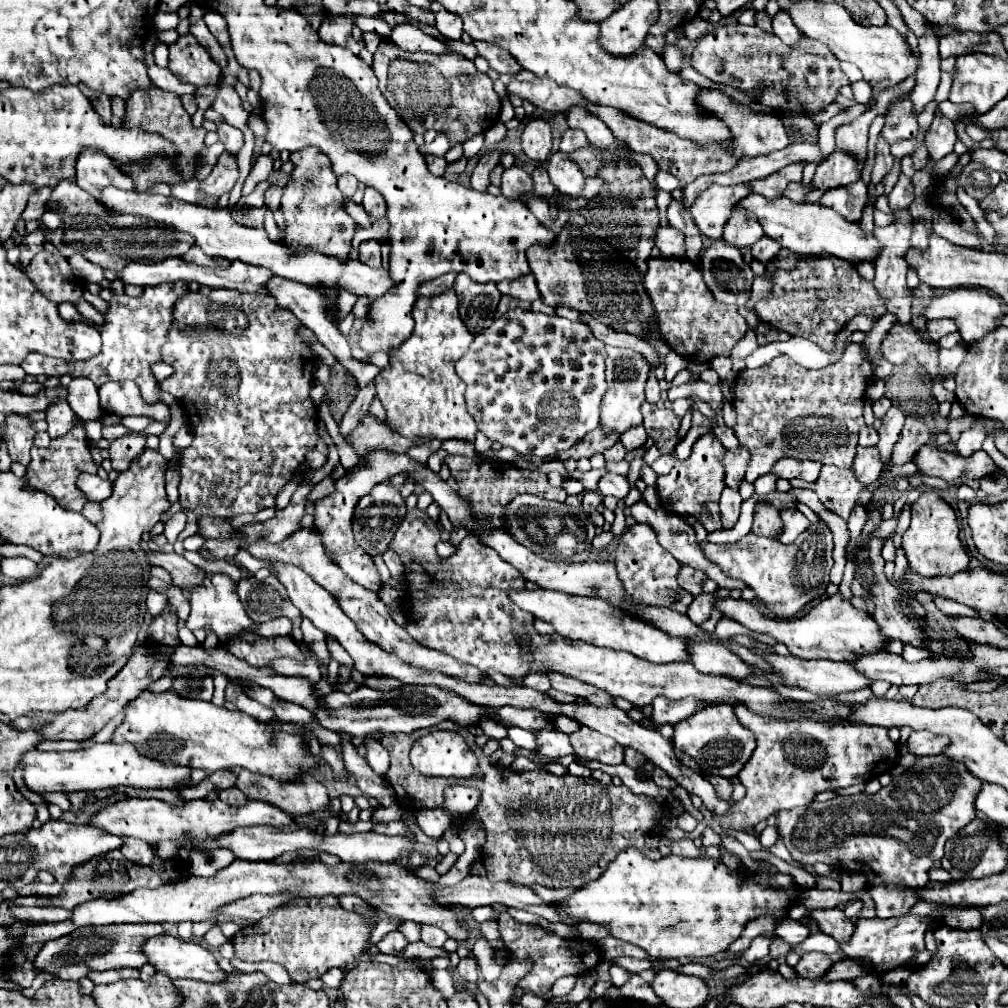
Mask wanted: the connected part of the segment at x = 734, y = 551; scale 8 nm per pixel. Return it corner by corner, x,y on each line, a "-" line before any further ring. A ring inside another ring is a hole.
818,519
818,523
812,523
790,545
784,545
778,539
760,537
756,533
748,533
744,539
732,545
714,545
708,541
702,543
702,549
708,559
718,563
728,577
742,579
750,589
754,589
758,599
766,603
766,607
780,619
794,617
806,603
826,593
826,587
830,583
828,573
834,565
832,547
832,531
822,519
-
798,567
802,567
802,575
796,575

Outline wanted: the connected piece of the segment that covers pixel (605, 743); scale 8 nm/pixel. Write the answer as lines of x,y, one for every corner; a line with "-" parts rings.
582,727
570,735
570,743
574,747
574,753
586,759
596,759
606,765
618,765
624,761
624,747
616,743
614,739
608,739
590,727

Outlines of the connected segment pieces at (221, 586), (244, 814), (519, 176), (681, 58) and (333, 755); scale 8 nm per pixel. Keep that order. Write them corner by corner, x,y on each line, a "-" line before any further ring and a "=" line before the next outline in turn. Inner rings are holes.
208,573
206,581
198,589
194,589
190,595
192,611
190,611
190,617
186,621
186,627
190,631
194,631
194,629
202,629
204,625
210,625
212,631
218,635
220,643
224,643
226,639
230,639
234,635
240,635
242,631
250,631
252,619
246,615
244,605
240,603
234,589
236,589
236,583
230,577
220,575
220,573
216,573
216,575
=
122,799
118,803
112,803
104,809
100,809
90,825
100,827
102,831
108,831
112,835
132,835
146,843
160,843
164,839
180,839
182,835
188,835
188,839
206,839
206,837
218,837
220,833
238,829
238,827
254,827
254,825
272,825
272,827
284,827
292,823
292,815
284,815
284,811
276,811
270,803
248,800
244,807
228,807
224,801
188,801
182,807
158,801
158,799
=
512,165
502,173
502,195
510,201
518,199
520,193
532,189
532,177
524,167
=
664,45
662,59
664,59
664,63
666,63
668,71
678,73
678,71
682,69
684,61
686,61
686,55
684,55
684,53
682,53
682,49
680,49
680,47
676,47
676,45
=
328,745
322,746
322,758
327,762
336,776
345,771
343,760
334,748

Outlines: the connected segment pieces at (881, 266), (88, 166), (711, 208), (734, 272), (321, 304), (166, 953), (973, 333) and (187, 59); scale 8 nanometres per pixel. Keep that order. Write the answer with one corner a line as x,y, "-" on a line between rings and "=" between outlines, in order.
896,209
894,211
896,221
882,227
880,231
874,231
876,241
880,243
880,255
876,257
876,277
874,277
874,285
880,291
880,295
884,295
888,299
888,311
898,315
898,323
908,325
910,323
910,307
912,307
912,297
910,297
910,289
906,287
906,273
908,273
908,265
904,261
904,255
910,247
910,237
912,237
912,213
910,209
=
82,151
82,155
76,159
76,183
94,199
100,197
100,189
106,185
134,189
132,179
120,173
112,159
108,159
102,151
=
738,183
728,187
710,185
706,191
702,191
690,207
690,215
700,233
708,239
720,239
722,227
732,213
732,205
744,199
750,189
750,183
=
714,241
714,245
702,253
702,275
718,303
742,307
748,301
754,273
740,249
724,241
=
274,277
268,281
268,289
270,293
276,297
276,303
282,307
282,309
290,309
308,329
312,329
318,339
322,341
322,345
332,351
332,355
338,359
338,363
342,363
350,375
354,375
356,383
360,389
368,387
368,383
380,373
380,369
374,365
368,365
368,363
362,363
362,361
356,361
352,355
350,355
350,345
346,341
346,337
338,331
338,325
328,317
330,315
330,307
328,307
328,295
322,291
322,289
314,289
314,287
308,287
304,283
296,283
296,281
288,281
288,279
280,279
280,277
=
172,935
150,937
144,943
142,951
156,973
168,975
170,979
186,977
206,983
218,983
226,977
208,949
=
954,289
954,291
948,291
940,297
934,297
922,309
922,313
924,313
926,319
952,319
958,325
958,331
960,331
966,345
972,345
978,339
982,339
984,335
988,335
988,331
994,331
998,327
998,317
1004,315
1000,297
990,295
984,289
=
192,33
180,35
170,49
168,69
182,81
196,87
216,85
220,81
220,67
212,61
208,51
196,41

